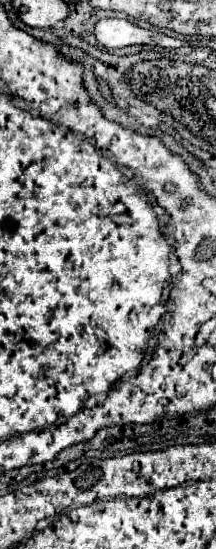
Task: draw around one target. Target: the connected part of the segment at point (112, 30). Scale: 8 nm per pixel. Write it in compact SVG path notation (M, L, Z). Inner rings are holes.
M102 18L94 24L94 36L104 48L126 48L134 44L156 44L158 34L124 18Z

